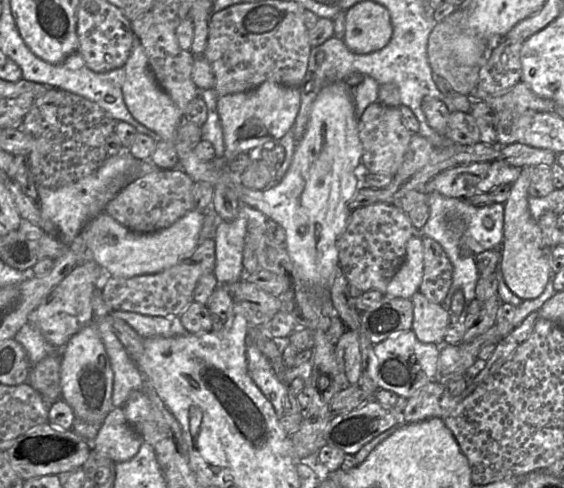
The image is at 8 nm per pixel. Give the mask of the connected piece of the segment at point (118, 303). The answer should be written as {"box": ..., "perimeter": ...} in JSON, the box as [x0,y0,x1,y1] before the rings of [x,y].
{"box":[101,239,215,316],"perimeter":[[[205,239],[198,243],[189,257],[161,272],[128,278],[105,275],[101,282],[102,297],[114,311],[129,311],[153,316],[178,316],[193,301],[193,293],[199,279],[207,273],[213,273],[215,263],[215,241]]]}

